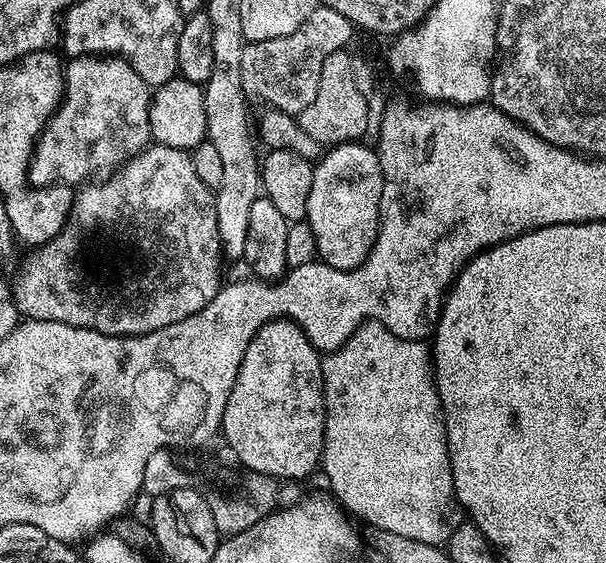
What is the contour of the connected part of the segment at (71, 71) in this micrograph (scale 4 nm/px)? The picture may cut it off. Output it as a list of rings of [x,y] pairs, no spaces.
[[[76,57],[64,68],[64,97],[57,107],[32,153],[32,164],[28,166],[28,182],[34,187],[54,187],[57,184],[84,185],[97,177],[104,177],[113,169],[133,159],[149,146],[152,139],[150,129],[150,104],[152,91],[134,73],[131,65],[119,57]]]

